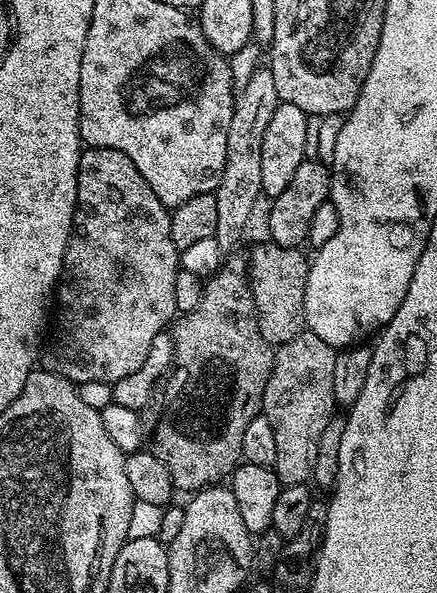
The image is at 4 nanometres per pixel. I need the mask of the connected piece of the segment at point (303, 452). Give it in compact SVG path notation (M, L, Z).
M309 331L297 334L289 343L275 349L273 371L269 375L269 383L263 396L262 416L269 419L273 426L273 435L277 442L277 459L273 466L279 477L280 486L301 485L312 480L311 472L317 463L317 443L321 443L321 435L325 427L329 427L331 418L336 416L337 406L333 395L333 363L336 350L331 348L325 339L313 335Z

